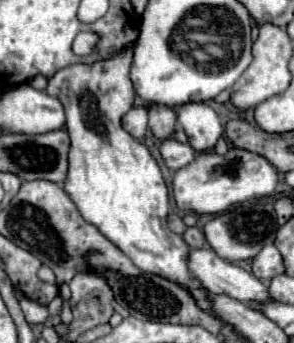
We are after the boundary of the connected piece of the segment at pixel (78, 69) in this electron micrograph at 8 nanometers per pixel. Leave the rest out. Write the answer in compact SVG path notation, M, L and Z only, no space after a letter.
M125 47L115 51L109 59L91 65L77 63L63 67L49 79L47 93L63 103L69 133L77 133L71 137L69 175L63 187L83 219L113 241L141 271L177 279L177 283L189 283L189 287L197 291L197 299L201 299L201 307L209 309L209 303L205 303L207 293L201 291L201 283L197 283L185 267L185 255L189 253L187 243L167 229L169 191L159 165L149 155L147 147L121 127L121 119L133 107L135 97L129 79L131 57L133 47Z

